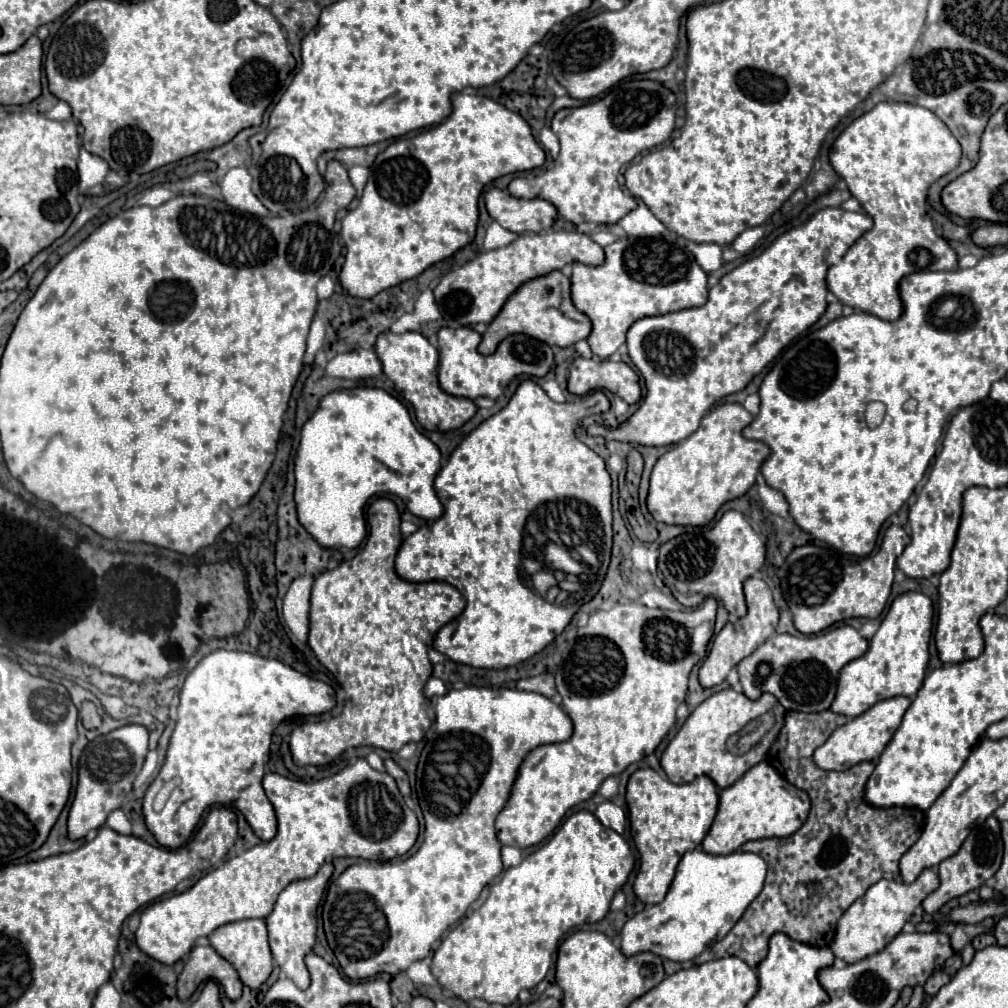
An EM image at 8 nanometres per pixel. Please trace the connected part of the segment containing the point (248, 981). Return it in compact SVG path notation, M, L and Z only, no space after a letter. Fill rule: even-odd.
M252 918L230 922L230 924L224 924L224 926L216 928L208 936L210 946L238 970L242 984L246 984L248 988L254 988L254 990L258 990L266 982L266 978L270 976L270 972L274 968L272 966L272 953L268 942L268 930L265 920L266 918Z

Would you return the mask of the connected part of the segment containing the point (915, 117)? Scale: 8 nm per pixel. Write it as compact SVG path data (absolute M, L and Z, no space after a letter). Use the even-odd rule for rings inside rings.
M880 102L870 112L856 118L844 132L836 138L830 164L840 178L844 178L852 196L860 202L860 206L874 220L874 226L860 236L842 260L828 268L826 284L828 290L842 302L852 306L854 310L862 310L874 314L882 320L898 320L902 314L902 302L898 294L898 282L902 276L918 272L918 270L954 270L958 264L956 252L950 244L936 234L934 224L928 216L926 194L930 184L934 184L940 176L952 172L960 164L962 148L948 126L928 108L910 104L910 102Z

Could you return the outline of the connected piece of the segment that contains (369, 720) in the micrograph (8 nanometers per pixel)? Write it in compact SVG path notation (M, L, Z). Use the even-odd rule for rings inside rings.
M378 497L378 500L374 500L370 506L368 506L368 512L366 512L366 518L368 518L368 528L370 528L370 534L368 534L368 540L364 544L364 548L348 562L340 564L336 570L330 570L330 572L324 572L320 574L316 580L314 580L314 588L312 588L312 600L310 600L310 636L308 636L308 644L310 648L314 650L316 658L336 676L336 680L340 682L340 686L344 688L346 692L346 710L342 712L342 726L340 728L324 728L324 724L308 724L302 722L298 724L292 734L290 734L290 752L292 752L292 758L298 766L320 766L320 764L328 764L332 762L336 756L340 756L344 750L348 748L354 748L354 746L372 746L372 748L382 748L382 750L388 750L388 752L398 752L404 744L408 742L420 742L426 734L426 730L430 728L430 718L426 714L426 708L428 708L428 700L424 696L424 684L426 680L432 676L432 662L428 658L428 648L432 646L434 642L434 636L436 632L452 622L454 618L458 618L466 606L466 600L464 596L448 582L423 582L412 583L402 580L395 571L395 558L402 544L402 534L400 534L400 514L394 506L394 502L388 497Z

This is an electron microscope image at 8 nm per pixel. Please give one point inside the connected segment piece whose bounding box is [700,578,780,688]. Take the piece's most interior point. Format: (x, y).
(736, 641)

